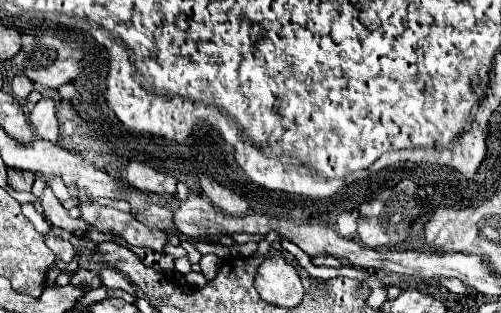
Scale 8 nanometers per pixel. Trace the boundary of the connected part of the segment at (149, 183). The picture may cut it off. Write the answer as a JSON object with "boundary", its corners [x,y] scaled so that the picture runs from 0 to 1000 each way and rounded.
{"boundary":[[[261,518],[250,543],[246,569],[257,594],[281,613],[321,613],[321,620],[349,620],[349,569],[329,562],[285,518]]]}

